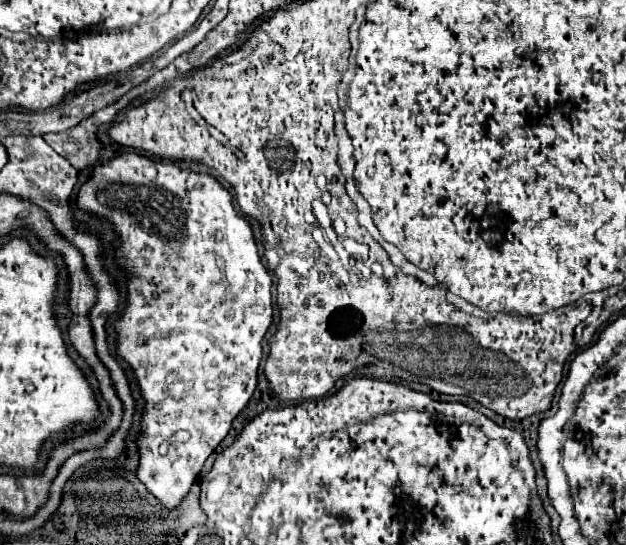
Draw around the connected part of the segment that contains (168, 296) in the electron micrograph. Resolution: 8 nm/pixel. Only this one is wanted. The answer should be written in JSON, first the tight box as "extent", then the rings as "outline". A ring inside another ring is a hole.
{"extent":[77,152,273,508],"outline":[[[135,152],[121,154],[115,160],[111,160],[109,164],[95,166],[91,180],[87,184],[83,184],[79,194],[77,194],[77,206],[83,208],[83,210],[89,210],[89,212],[93,212],[93,214],[97,214],[101,218],[107,218],[109,222],[113,222],[115,232],[119,234],[117,256],[121,260],[121,266],[127,268],[127,272],[131,274],[131,280],[129,280],[129,308],[123,312],[121,322],[117,322],[117,332],[119,332],[119,348],[117,350],[133,366],[135,376],[139,380],[141,394],[147,400],[145,414],[143,414],[143,434],[137,440],[139,450],[141,450],[137,478],[167,508],[175,508],[181,502],[181,498],[189,492],[195,478],[199,476],[199,472],[203,468],[203,462],[219,446],[219,442],[227,436],[233,418],[245,408],[245,404],[249,402],[249,398],[251,398],[251,394],[253,394],[253,390],[257,386],[257,368],[259,368],[261,352],[263,352],[261,340],[263,340],[263,336],[267,332],[267,326],[273,320],[272,294],[269,294],[273,284],[272,278],[269,278],[265,266],[259,260],[257,246],[255,246],[249,222],[235,212],[235,208],[231,204],[231,194],[215,178],[211,178],[207,174],[187,172],[187,170],[177,168],[175,164],[159,164],[159,162],[155,164],[149,158],[145,158],[141,154],[135,154]],[[145,166],[155,166],[157,168],[157,178],[149,180],[145,176],[145,172],[143,172]]]}

